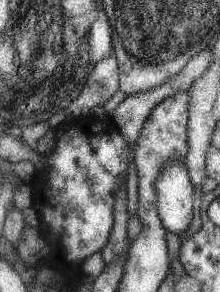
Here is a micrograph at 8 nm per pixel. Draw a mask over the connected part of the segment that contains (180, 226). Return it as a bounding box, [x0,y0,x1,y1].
[156,161,194,235]

